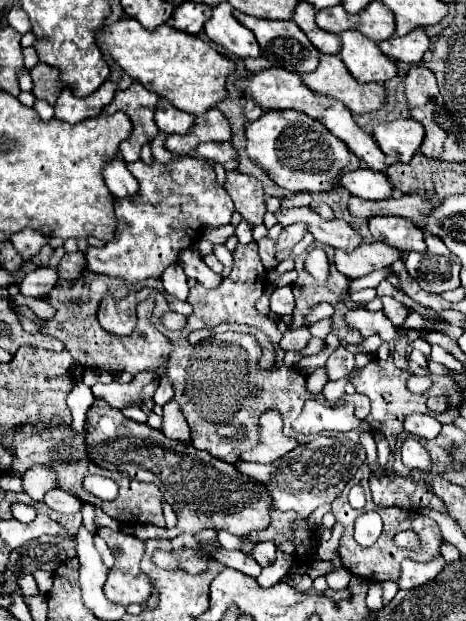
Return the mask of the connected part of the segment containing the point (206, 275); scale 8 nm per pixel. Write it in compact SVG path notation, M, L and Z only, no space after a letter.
M184 250L180 254L180 266L184 268L186 276L188 278L196 278L200 284L204 284L206 288L216 288L222 280L222 276L214 274L206 264L204 260L200 258L200 254L196 250Z

